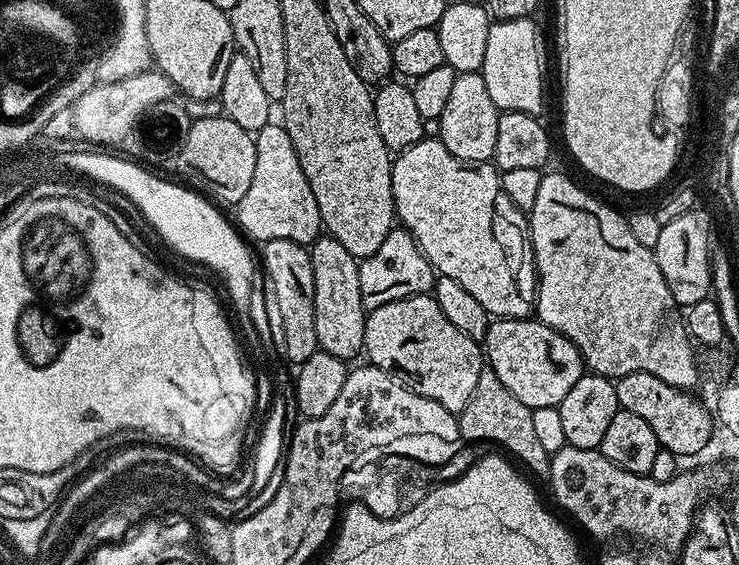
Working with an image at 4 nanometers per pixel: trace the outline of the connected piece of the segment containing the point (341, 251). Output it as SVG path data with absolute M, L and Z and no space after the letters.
M327 234L313 240L310 251L314 266L314 326L319 349L345 362L351 361L350 358L363 351L365 338L366 309L362 306L362 290L358 290L360 265L342 242Z

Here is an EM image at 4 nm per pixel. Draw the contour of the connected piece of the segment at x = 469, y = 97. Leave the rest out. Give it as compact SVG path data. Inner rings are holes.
M461 72L454 78L454 86L446 106L442 110L438 121L438 139L444 143L446 150L454 154L454 158L467 160L470 164L482 164L491 161L496 154L496 143L498 142L498 118L501 111L494 106L490 99L490 90L486 90L486 82L480 72Z

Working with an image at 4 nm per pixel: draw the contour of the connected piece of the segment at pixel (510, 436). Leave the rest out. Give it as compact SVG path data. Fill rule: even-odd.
M485 366L482 374L478 374L478 386L474 386L474 394L470 394L470 402L466 402L466 406L458 413L458 419L460 421L461 441L480 442L476 440L489 440L492 444L501 444L505 448L503 451L509 457L519 461L529 473L537 472L540 478L547 477L550 454L546 450L542 450L542 445L536 437L532 409L522 402L518 402L518 398L514 398L514 394L510 394L510 390L506 390L506 386L502 386L502 378L498 378L498 374L494 374L492 368Z

